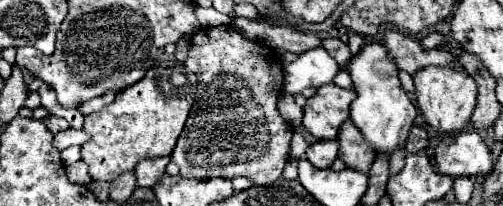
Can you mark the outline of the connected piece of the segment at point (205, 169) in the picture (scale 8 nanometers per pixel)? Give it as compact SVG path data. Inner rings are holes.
M230 25L202 27L192 37L184 67L196 73L198 93L196 103L192 105L192 111L188 115L188 123L170 155L172 161L180 167L180 175L192 179L232 179L236 175L244 175L254 185L268 185L278 181L290 157L288 151L292 139L292 125L286 123L276 109L276 101L282 91L282 63L276 59L272 49L268 45L244 39Z

